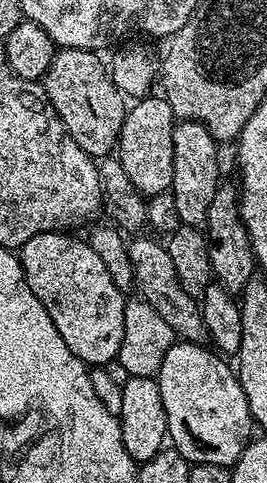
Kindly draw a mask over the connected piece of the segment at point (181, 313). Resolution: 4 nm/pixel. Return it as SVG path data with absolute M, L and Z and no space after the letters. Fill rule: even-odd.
M137 236L130 241L129 259L132 262L134 287L140 297L150 304L160 318L175 332L180 341L204 343L208 334L202 322L202 312L198 299L183 291L179 276L175 273L175 264L171 261L170 252L164 243L157 243L149 238Z

